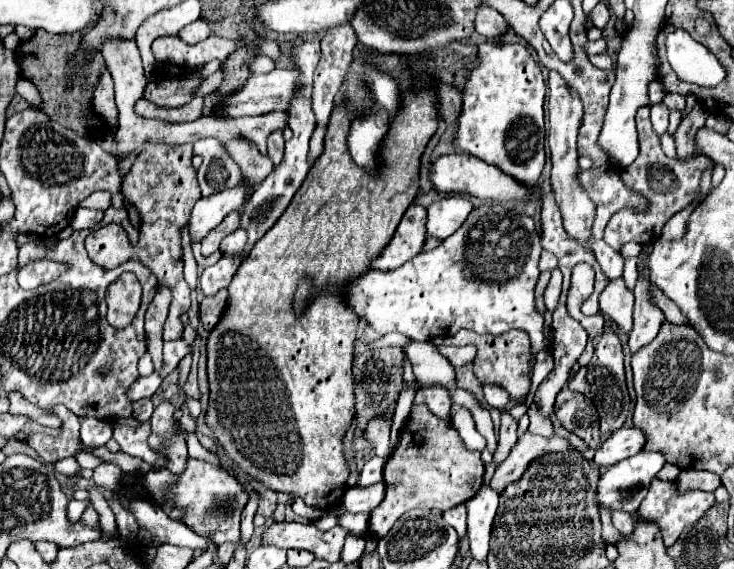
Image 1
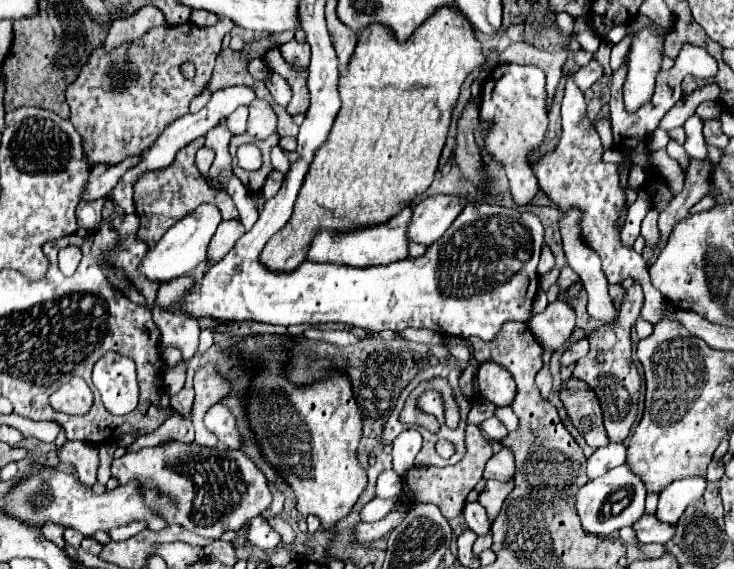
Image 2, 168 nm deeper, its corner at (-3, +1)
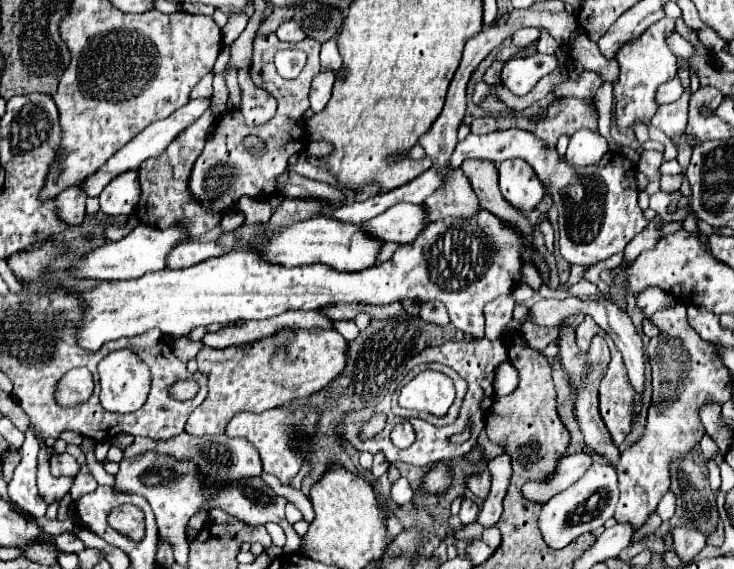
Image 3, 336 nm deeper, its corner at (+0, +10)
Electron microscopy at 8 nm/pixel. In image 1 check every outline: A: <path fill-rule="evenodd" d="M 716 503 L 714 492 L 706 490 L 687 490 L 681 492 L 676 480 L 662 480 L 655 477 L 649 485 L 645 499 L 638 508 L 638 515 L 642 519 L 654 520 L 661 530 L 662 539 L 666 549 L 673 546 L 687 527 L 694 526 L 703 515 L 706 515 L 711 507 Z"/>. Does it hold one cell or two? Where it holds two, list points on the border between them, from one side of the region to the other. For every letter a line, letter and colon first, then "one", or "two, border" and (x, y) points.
A: one

